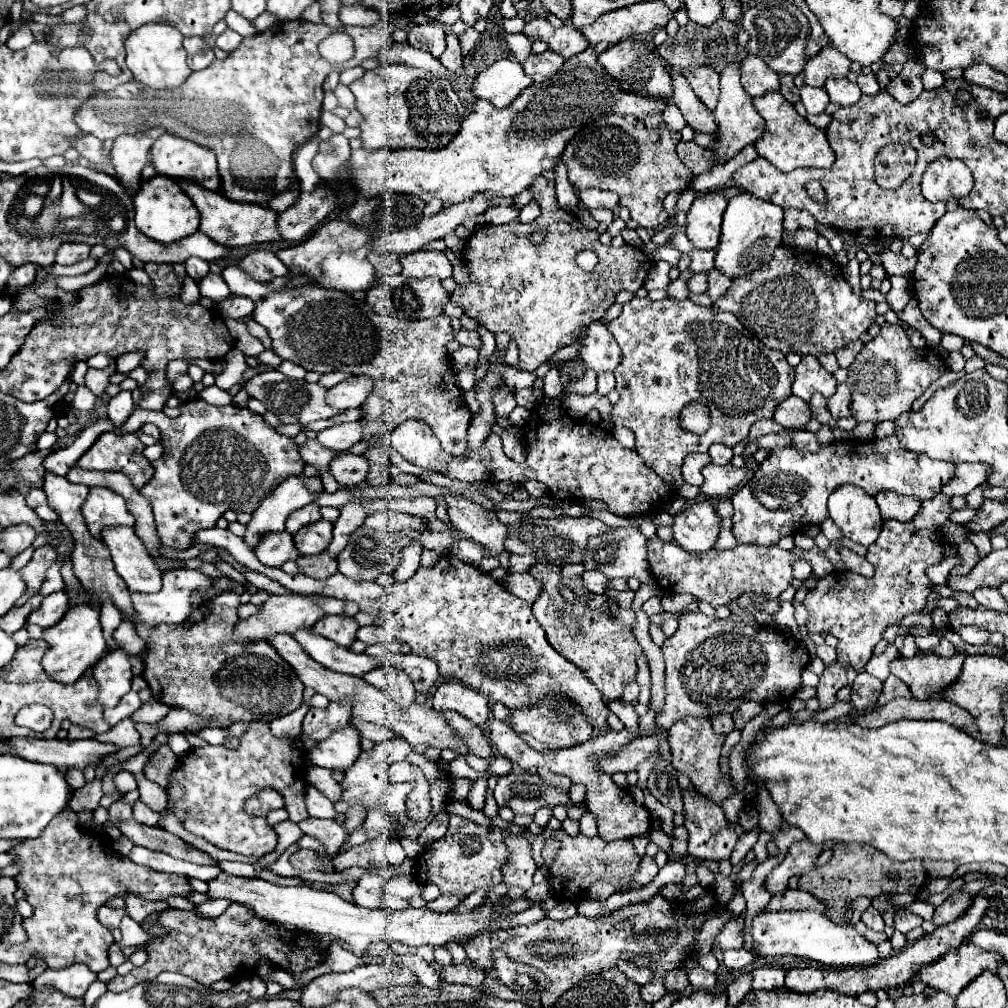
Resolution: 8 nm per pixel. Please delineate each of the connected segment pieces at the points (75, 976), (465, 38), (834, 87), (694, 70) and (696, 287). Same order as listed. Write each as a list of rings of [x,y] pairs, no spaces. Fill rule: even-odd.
[[[74,964],[72,968],[64,968],[64,970],[44,970],[38,976],[38,986],[34,988],[36,990],[50,988],[62,992],[68,998],[82,998],[94,980],[96,980],[94,972],[90,972],[82,964]]]
[[[468,28],[464,34],[458,36],[460,42],[462,42],[462,56],[466,58],[474,48],[478,48],[480,44],[480,34],[474,30],[474,28]]]
[[[828,78],[824,90],[828,92],[830,102],[836,102],[840,106],[852,106],[862,96],[860,88],[848,78]]]
[[[688,66],[688,68],[680,70],[680,74],[684,74],[688,84],[696,92],[696,96],[710,110],[714,110],[716,102],[718,102],[718,78],[720,78],[716,74],[716,70],[712,66]]]
[[[694,274],[694,276],[688,280],[690,292],[694,292],[694,294],[704,294],[704,292],[706,292],[706,286],[708,286],[706,280],[708,280],[706,274]]]

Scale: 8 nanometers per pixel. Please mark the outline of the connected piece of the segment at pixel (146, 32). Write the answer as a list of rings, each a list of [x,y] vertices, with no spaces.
[[[150,22],[130,32],[124,46],[126,46],[126,64],[132,70],[134,78],[144,82],[152,90],[178,88],[192,72],[186,64],[186,50],[182,46],[182,38],[184,36],[166,22]]]

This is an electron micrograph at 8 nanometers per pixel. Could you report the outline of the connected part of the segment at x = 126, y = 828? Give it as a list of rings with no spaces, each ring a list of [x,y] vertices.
[[[128,820],[128,822],[120,824],[120,830],[124,836],[128,836],[138,846],[144,846],[150,850],[160,850],[172,858],[194,862],[194,864],[212,864],[208,854],[188,848],[178,836],[174,836],[162,828],[138,824],[136,820]]]

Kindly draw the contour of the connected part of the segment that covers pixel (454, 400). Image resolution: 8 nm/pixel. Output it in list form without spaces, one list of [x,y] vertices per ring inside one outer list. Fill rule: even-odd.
[[[234,264],[222,270],[222,278],[232,294],[252,298],[256,306],[256,322],[268,330],[272,350],[282,360],[296,362],[306,370],[320,374],[336,370],[346,374],[366,374],[376,382],[372,396],[362,404],[362,420],[368,426],[364,440],[372,438],[376,442],[364,452],[370,462],[370,472],[366,476],[370,486],[380,486],[388,480],[388,470],[384,470],[384,452],[388,452],[390,444],[382,444],[384,436],[378,438],[378,434],[392,432],[392,428],[410,418],[428,422],[448,454],[458,456],[466,452],[466,432],[472,414],[460,400],[462,392],[456,386],[455,366],[444,348],[452,338],[450,320],[446,315],[426,320],[382,316],[368,308],[366,302],[356,300],[346,292],[318,284],[272,288],[272,284],[256,282],[246,270]]]

